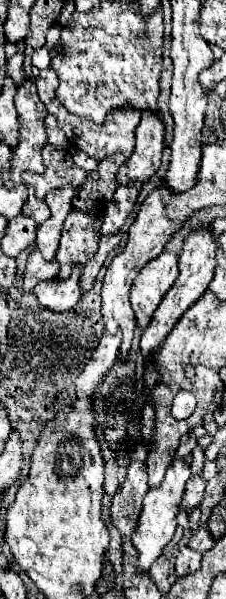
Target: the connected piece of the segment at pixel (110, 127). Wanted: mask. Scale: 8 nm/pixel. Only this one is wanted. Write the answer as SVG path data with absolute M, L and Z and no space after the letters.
M45 69L45 71L39 71L39 75L35 77L35 85L37 85L37 91L39 91L39 97L41 101L45 103L49 115L53 115L59 123L59 127L65 131L67 139L71 145L75 145L77 149L85 151L89 157L97 159L97 161L103 161L105 157L113 155L113 153L125 153L127 157L133 153L135 149L135 127L141 119L141 111L137 109L115 109L113 113L109 113L109 117L101 123L101 125L95 125L89 117L79 117L79 115L73 115L69 113L57 99L55 99L55 89L57 89L57 75L51 73L51 69Z

